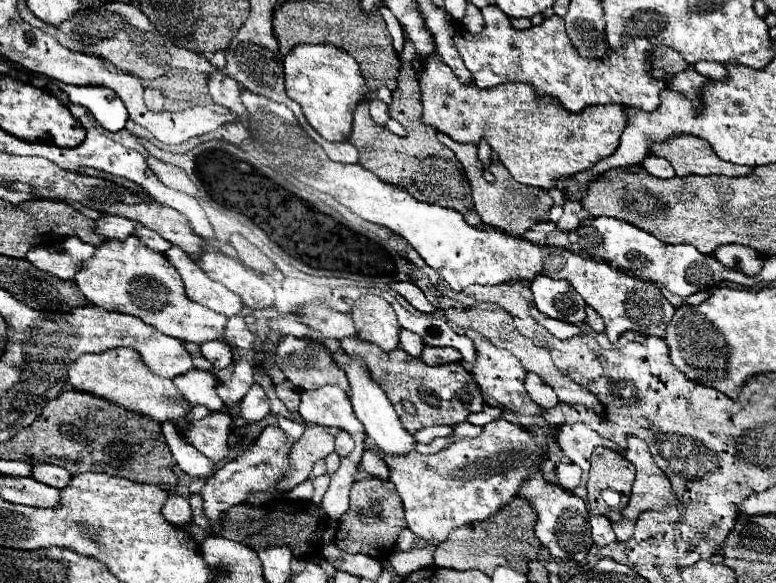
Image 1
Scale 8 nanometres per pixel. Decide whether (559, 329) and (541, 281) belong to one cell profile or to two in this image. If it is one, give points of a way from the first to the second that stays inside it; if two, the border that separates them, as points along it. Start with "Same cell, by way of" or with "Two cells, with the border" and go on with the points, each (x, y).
Two cells, with the border (532, 304), (548, 318), (567, 322), (571, 325), (584, 326)

